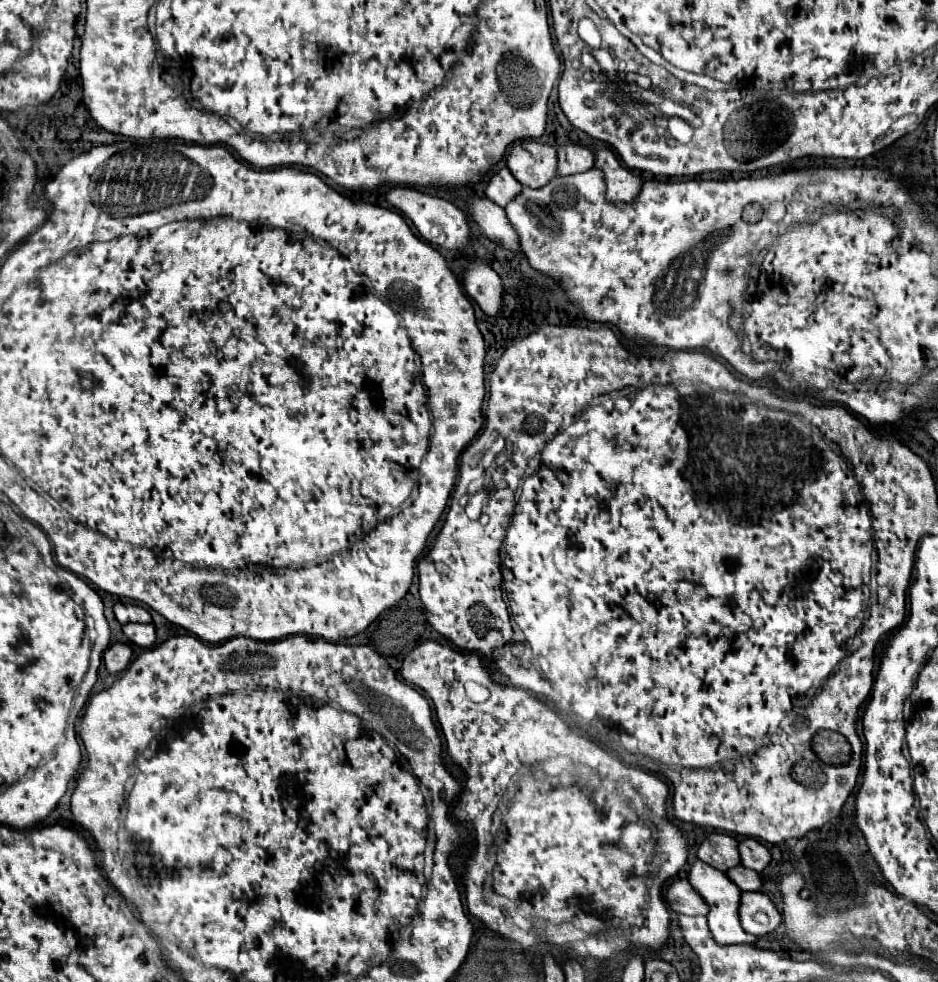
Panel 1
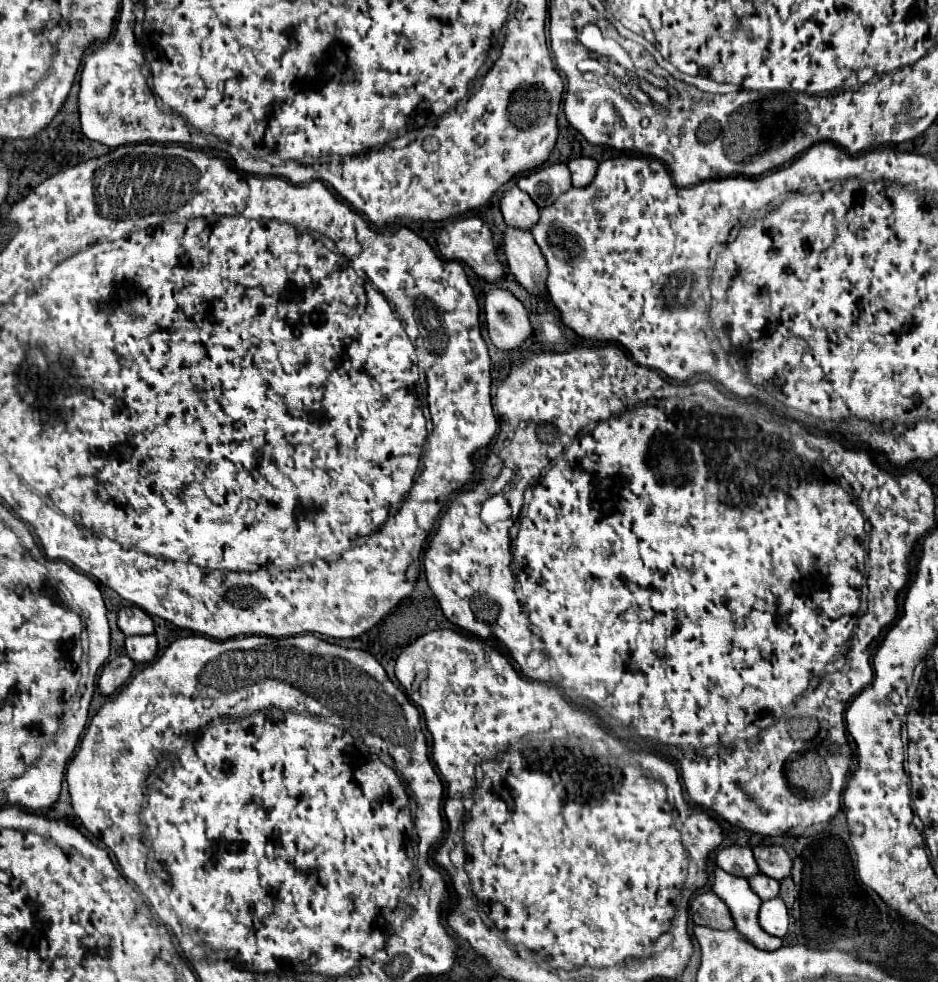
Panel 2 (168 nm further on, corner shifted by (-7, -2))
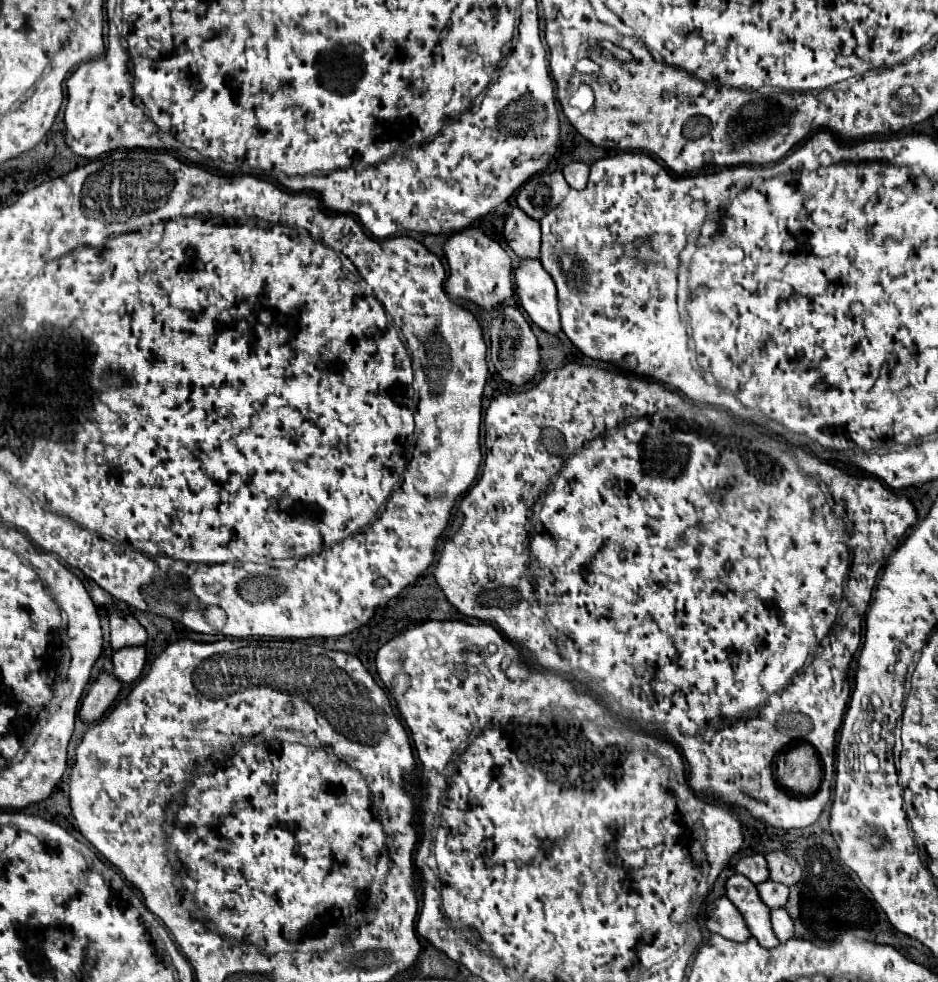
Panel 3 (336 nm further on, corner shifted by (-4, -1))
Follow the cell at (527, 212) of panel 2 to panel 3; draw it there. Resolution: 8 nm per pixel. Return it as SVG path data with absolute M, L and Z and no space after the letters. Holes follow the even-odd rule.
M514 205L506 217L504 237L518 257L540 255L540 223L522 213L518 205Z

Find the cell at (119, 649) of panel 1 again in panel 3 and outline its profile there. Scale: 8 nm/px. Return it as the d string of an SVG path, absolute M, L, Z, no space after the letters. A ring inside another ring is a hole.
M100 673L100 677L90 685L90 691L82 701L80 719L88 723L98 721L114 703L120 689L122 689L122 683L112 673Z

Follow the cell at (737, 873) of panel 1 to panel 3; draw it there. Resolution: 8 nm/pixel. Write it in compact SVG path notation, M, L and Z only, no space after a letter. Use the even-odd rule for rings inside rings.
M764 881L762 885L758 885L758 893L762 897L762 901L774 909L774 907L784 907L784 903L788 901L788 887L784 887L782 883L772 883L772 881Z

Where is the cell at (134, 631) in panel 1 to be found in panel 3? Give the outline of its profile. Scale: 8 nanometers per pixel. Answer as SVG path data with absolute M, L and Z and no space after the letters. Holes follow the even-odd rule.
M134 645L134 647L126 647L126 649L118 649L112 655L114 661L114 675L122 681L122 683L132 683L140 677L144 663L146 663L146 647Z

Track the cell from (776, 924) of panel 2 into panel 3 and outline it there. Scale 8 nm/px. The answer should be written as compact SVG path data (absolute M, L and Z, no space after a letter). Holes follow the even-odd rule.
M784 907L772 909L770 911L770 921L772 921L772 929L776 933L776 937L780 939L780 943L788 941L794 935L794 927L792 927L792 919L788 915L788 911Z

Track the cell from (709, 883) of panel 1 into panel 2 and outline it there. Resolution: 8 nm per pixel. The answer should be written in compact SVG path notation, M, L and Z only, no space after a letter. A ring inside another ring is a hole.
M715 870L715 882L713 892L729 906L737 930L753 942L761 950L777 950L783 946L783 940L777 936L767 934L759 926L759 906L761 898L751 890L749 882L741 876L727 874L725 870Z

